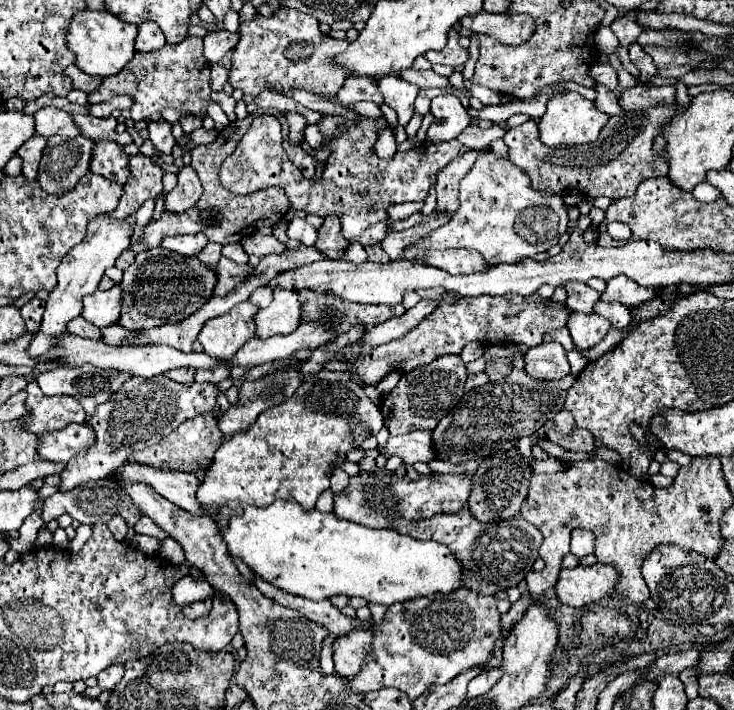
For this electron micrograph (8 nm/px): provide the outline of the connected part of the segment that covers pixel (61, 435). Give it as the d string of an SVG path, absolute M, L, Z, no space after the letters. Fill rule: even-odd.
M70 423L60 431L40 433L38 435L38 457L54 463L68 463L74 455L92 445L92 429L82 423Z

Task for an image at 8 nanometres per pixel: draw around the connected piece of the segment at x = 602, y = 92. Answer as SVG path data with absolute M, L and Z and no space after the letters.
M598 83L594 85L594 89L596 89L594 103L596 103L596 107L600 107L602 113L608 113L608 115L624 115L622 107L618 105L616 93L612 93L610 89L606 89L604 85L598 85Z

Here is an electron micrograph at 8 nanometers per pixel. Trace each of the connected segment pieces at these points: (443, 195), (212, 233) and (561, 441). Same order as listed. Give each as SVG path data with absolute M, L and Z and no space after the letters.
M468 151L462 157L456 157L454 161L450 161L440 173L438 173L438 181L436 181L436 193L438 193L438 211L444 211L448 215L452 215L458 209L458 183L460 179L472 169L474 161L486 153L482 151Z
M248 115L244 121L230 123L230 127L226 127L224 131L218 133L214 143L198 145L198 147L192 149L191 166L198 173L202 189L204 189L200 201L184 215L166 215L166 211L164 211L158 221L150 221L144 229L142 243L148 243L150 247L156 247L156 245L162 243L164 237L170 237L170 235L204 233L210 241L220 243L220 245L228 245L228 243L234 243L234 241L242 241L244 237L252 235L260 227L276 225L286 215L286 211L290 209L290 201L288 201L288 197L282 189L262 189L262 191L256 191L252 195L234 195L234 193L226 191L224 185L220 183L218 173L220 173L222 161L228 155L232 155L232 151L236 149L236 145L240 143L242 135L248 131L250 125L252 125L252 115Z
M553 427L547 432L547 435L550 441L568 450L586 451L586 453L590 453L590 451L596 449L592 435L588 431L584 431L584 429L576 429L572 435L567 436L558 433Z

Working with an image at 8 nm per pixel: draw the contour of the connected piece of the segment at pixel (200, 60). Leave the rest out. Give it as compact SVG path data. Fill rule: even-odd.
M188 37L184 43L166 43L158 51L136 53L134 59L116 75L102 79L102 87L88 95L88 103L102 103L114 95L130 95L134 99L132 119L152 119L164 109L178 109L182 113L202 113L210 105L210 65L202 53L202 39Z

